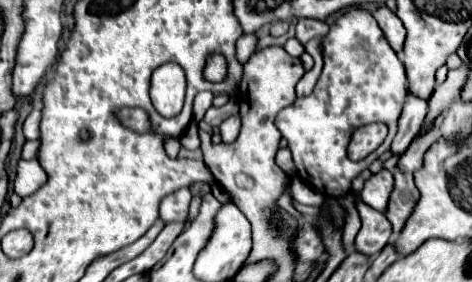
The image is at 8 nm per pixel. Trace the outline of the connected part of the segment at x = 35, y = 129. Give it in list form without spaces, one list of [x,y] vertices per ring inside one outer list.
[[[31,111],[29,117],[23,123],[23,133],[27,139],[39,139],[39,121],[41,121],[41,111]]]

